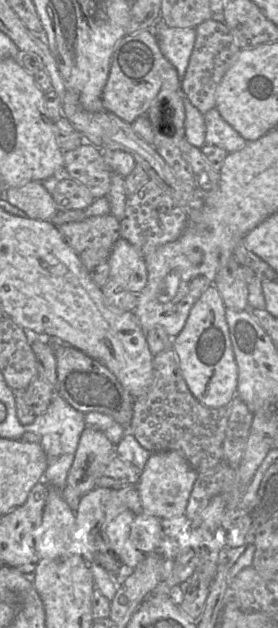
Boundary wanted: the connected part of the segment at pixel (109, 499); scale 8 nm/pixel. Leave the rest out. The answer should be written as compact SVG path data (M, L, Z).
M96 487L80 498L78 509L75 511L76 528L81 528L81 524L95 525L97 535L104 537L107 525L126 510L132 511L135 515L143 512L135 487Z

